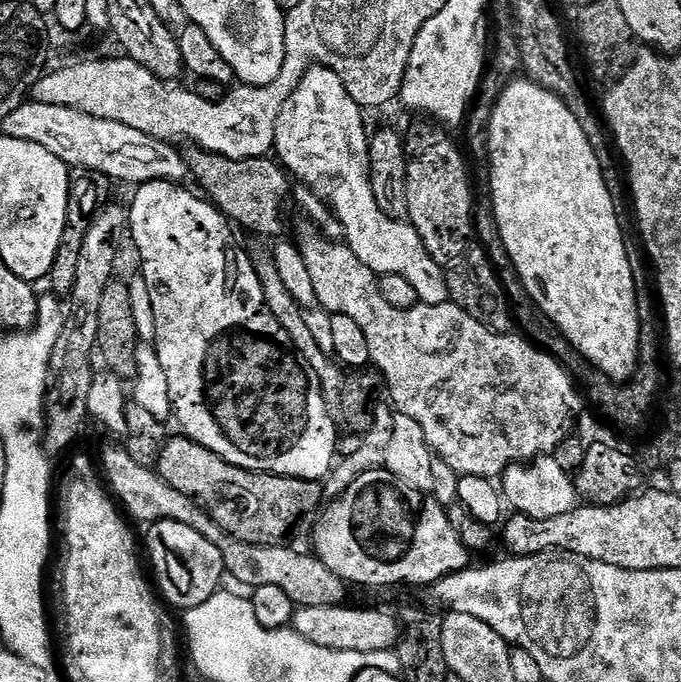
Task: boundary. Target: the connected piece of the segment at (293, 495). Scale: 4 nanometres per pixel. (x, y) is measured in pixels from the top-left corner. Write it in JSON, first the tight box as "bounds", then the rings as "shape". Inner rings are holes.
{"bounds":[155,434,326,546],"shape":[[[177,434],[173,440],[172,437],[165,439],[160,457],[156,459],[155,471],[174,486],[178,494],[186,494],[186,498],[198,502],[222,530],[242,542],[258,546],[283,545],[287,541],[284,539],[311,512],[321,511],[326,500],[321,481],[275,476],[269,472],[247,472],[183,434]]]}

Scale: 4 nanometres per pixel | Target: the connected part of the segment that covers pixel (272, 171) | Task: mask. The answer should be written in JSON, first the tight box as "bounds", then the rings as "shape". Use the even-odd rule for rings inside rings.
{"bounds":[182,146,290,236],"shape":[[[188,146],[182,155],[189,177],[200,183],[199,191],[211,200],[233,225],[241,224],[256,236],[276,236],[284,228],[284,203],[290,200],[290,177],[275,159],[231,160],[222,154]]]}

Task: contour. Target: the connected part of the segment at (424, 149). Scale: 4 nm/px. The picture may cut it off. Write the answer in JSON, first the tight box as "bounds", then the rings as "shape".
{"bounds":[404,118,474,266],"shape":[[[420,118],[416,125],[409,132],[406,132],[404,141],[405,154],[408,156],[406,162],[406,201],[409,206],[408,215],[406,217],[409,224],[414,226],[414,230],[418,234],[418,238],[422,238],[422,246],[426,246],[426,250],[430,254],[430,258],[434,258],[434,262],[438,262],[441,266],[447,266],[453,260],[457,260],[463,252],[473,243],[474,240],[474,191],[472,192],[472,180],[468,177],[468,164],[464,161],[464,156],[460,153],[460,148],[454,141],[448,137],[449,129],[441,126],[439,123],[433,122],[428,118]]]}

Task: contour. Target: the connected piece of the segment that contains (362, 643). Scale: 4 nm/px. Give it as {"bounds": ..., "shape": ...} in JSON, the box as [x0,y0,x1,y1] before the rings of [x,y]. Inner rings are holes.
{"bounds":[291,603,401,654],"shape":[[[347,603],[334,606],[297,607],[292,616],[291,629],[314,646],[326,646],[326,650],[342,650],[358,654],[391,652],[401,640],[401,622],[395,615],[380,608],[348,608]]]}

